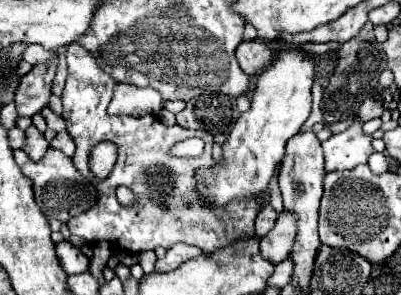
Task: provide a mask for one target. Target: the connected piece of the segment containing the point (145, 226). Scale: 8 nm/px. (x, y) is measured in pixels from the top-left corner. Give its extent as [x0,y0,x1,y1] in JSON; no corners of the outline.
[61,42,255,254]

